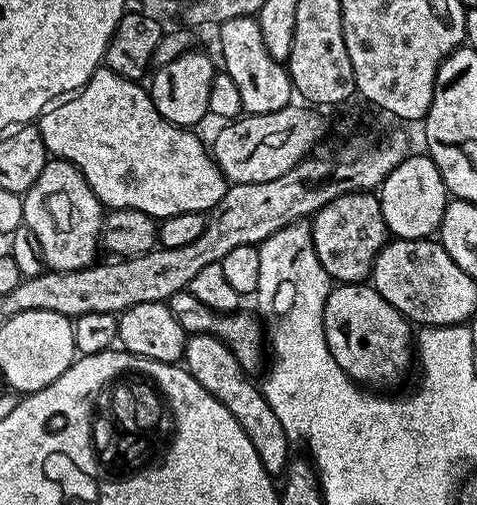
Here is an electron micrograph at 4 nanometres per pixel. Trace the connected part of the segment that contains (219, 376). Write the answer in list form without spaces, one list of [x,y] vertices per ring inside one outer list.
[[[189,334],[184,341],[182,363],[196,378],[198,385],[206,389],[206,393],[210,393],[215,399],[222,401],[226,409],[230,409],[234,421],[238,421],[246,437],[250,437],[250,445],[254,445],[258,461],[262,461],[268,474],[279,476],[290,462],[290,440],[286,437],[286,429],[282,429],[282,421],[274,417],[274,409],[270,409],[263,390],[257,384],[256,387],[252,384],[253,376],[244,371],[231,348],[216,335]]]

